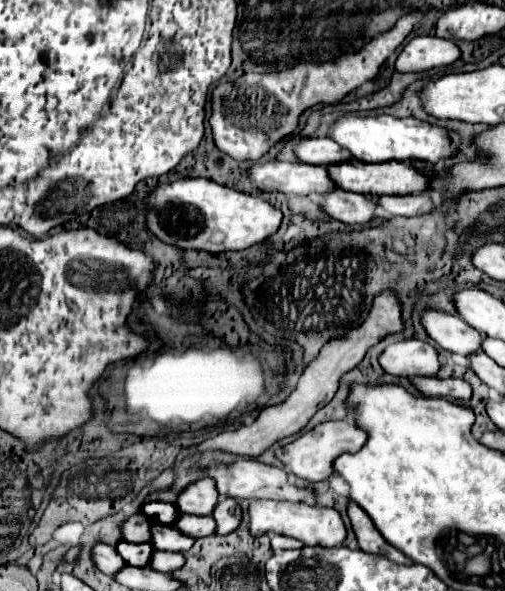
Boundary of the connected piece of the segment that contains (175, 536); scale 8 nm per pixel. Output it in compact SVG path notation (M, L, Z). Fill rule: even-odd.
M154 524L150 528L150 534L152 534L150 544L154 546L154 550L186 552L194 544L194 538L184 536L182 532L174 530L174 526L166 526L166 524Z

